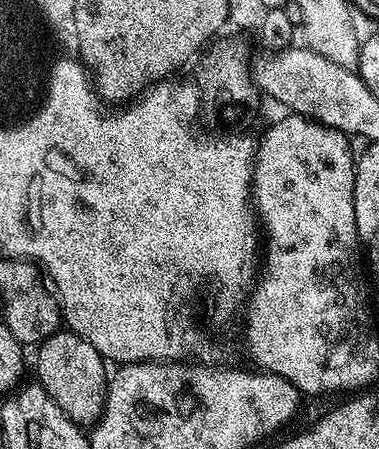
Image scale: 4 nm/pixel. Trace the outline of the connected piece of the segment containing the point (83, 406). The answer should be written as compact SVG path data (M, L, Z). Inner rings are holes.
M67 330L55 332L44 343L39 345L36 356L35 379L58 402L58 406L75 424L92 426L99 421L103 410L104 400L108 396L109 369L104 357L78 334Z

